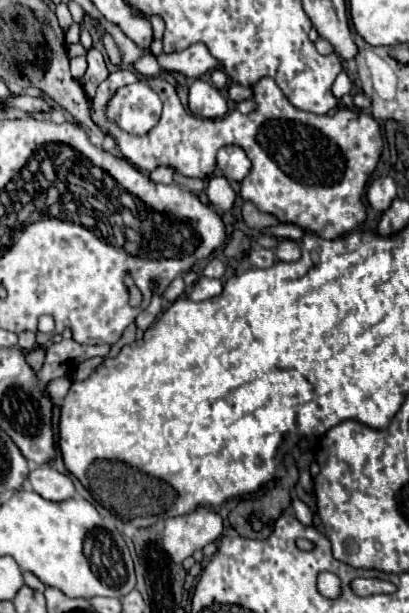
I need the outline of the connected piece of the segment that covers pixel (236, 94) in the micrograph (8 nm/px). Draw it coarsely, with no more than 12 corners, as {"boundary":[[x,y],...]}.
{"boundary":[[229,86],[229,96],[235,102],[247,100],[253,96],[251,88]]}

